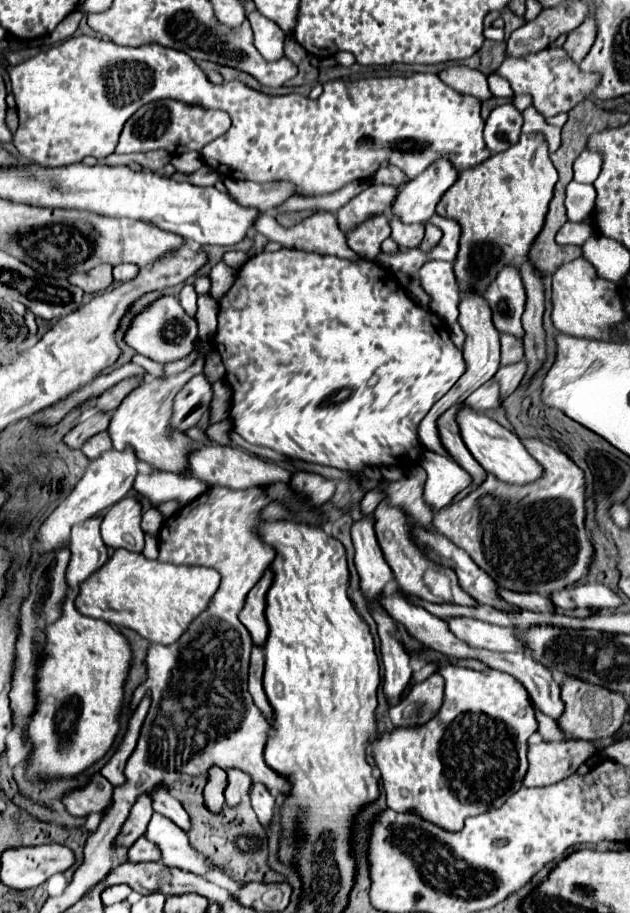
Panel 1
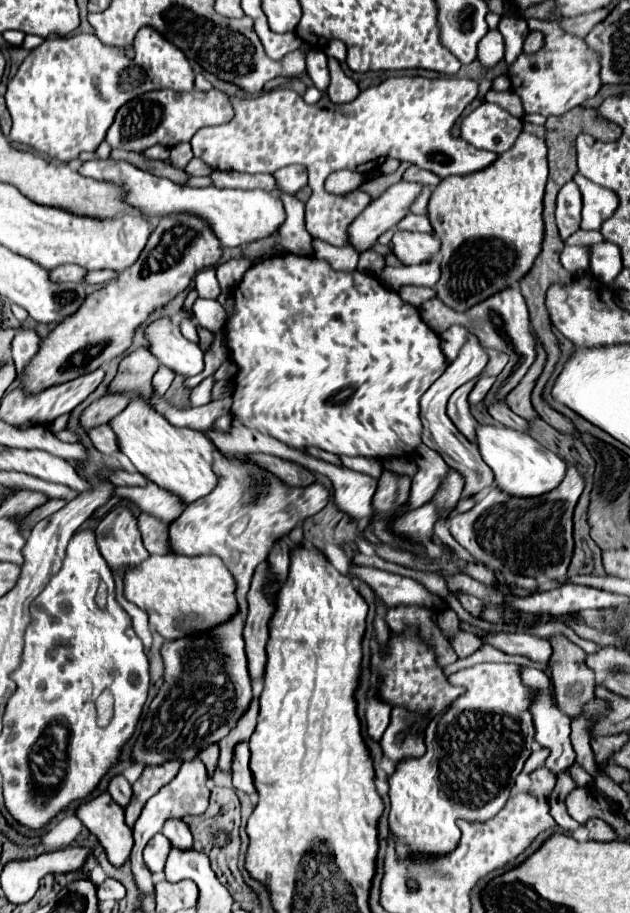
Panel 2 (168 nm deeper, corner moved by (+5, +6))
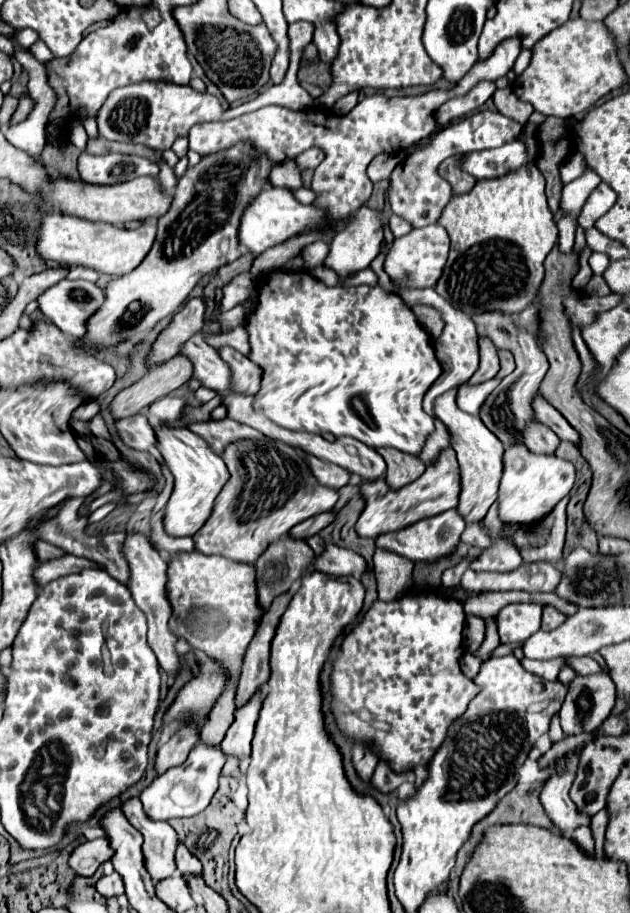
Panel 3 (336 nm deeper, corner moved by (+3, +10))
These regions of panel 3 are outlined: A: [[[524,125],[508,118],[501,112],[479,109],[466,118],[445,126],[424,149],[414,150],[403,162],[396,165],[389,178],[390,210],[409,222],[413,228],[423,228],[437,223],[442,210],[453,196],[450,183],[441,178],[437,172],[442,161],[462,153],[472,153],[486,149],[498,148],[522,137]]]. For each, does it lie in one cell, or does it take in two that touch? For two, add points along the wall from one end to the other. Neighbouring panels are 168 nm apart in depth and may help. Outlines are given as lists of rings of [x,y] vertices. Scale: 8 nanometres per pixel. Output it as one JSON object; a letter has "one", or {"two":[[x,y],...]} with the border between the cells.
{"A":"one"}

